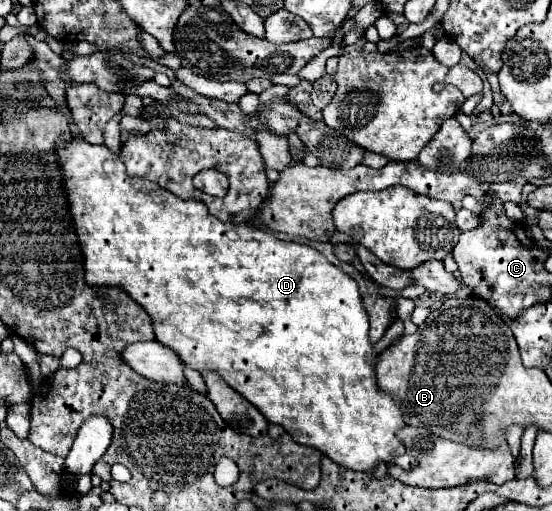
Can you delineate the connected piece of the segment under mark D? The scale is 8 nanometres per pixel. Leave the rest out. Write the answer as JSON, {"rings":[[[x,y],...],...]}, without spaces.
{"rings":[[[75,137],[67,145],[59,145],[59,161],[63,161],[63,173],[67,173],[67,193],[71,193],[71,213],[75,213],[75,229],[79,229],[79,241],[83,241],[87,281],[91,281],[91,285],[123,287],[123,291],[127,291],[151,315],[155,325],[155,339],[159,339],[161,345],[167,345],[169,349],[173,349],[183,363],[187,363],[197,371],[205,371],[205,369],[217,371],[237,393],[241,393],[251,405],[255,405],[269,423],[281,425],[295,441],[299,441],[301,445],[319,449],[331,461],[347,469],[371,473],[379,461],[385,461],[389,465],[399,465],[405,471],[419,465],[415,457],[405,453],[403,443],[395,435],[401,427],[405,427],[403,413],[399,405],[395,405],[397,401],[391,397],[391,393],[383,391],[377,385],[377,377],[375,377],[377,357],[373,353],[373,343],[369,339],[369,315],[363,307],[359,285],[353,277],[343,273],[341,267],[331,265],[323,253],[319,253],[309,245],[281,241],[269,231],[257,229],[249,223],[243,223],[243,225],[223,223],[217,217],[211,217],[207,207],[201,201],[195,201],[195,199],[183,201],[175,197],[171,191],[147,179],[129,177],[125,173],[123,161],[115,153],[111,153],[105,145],[91,145],[81,137]]]}

